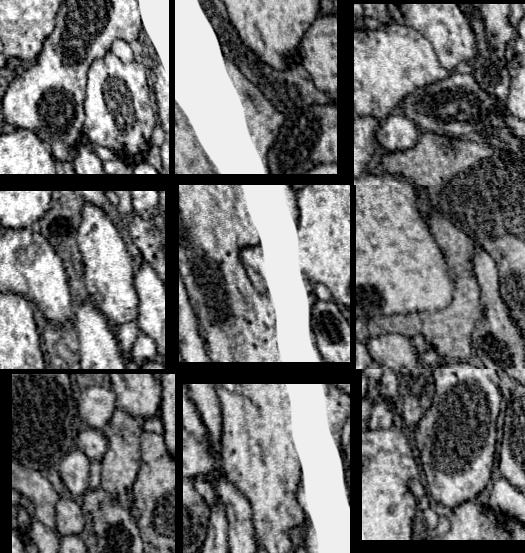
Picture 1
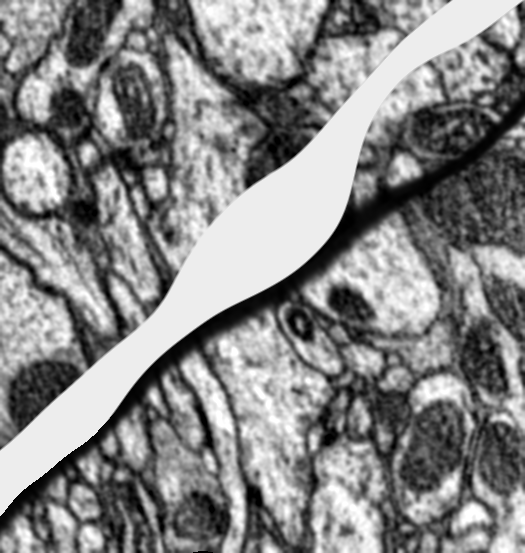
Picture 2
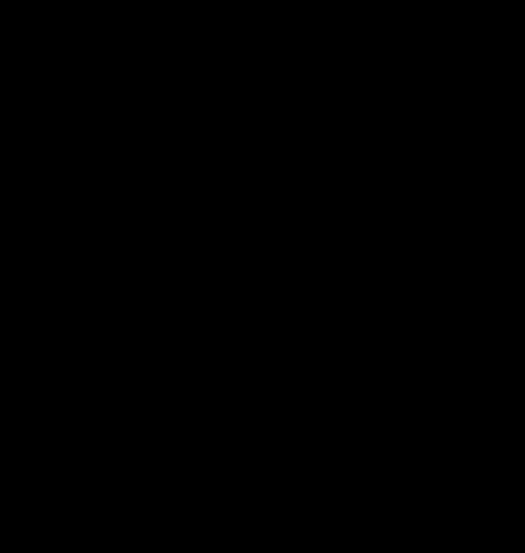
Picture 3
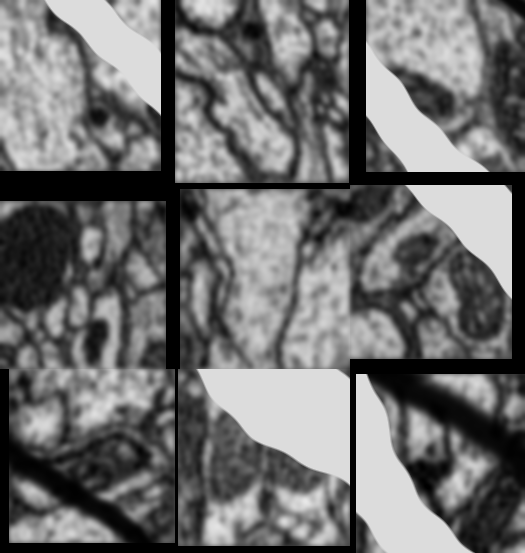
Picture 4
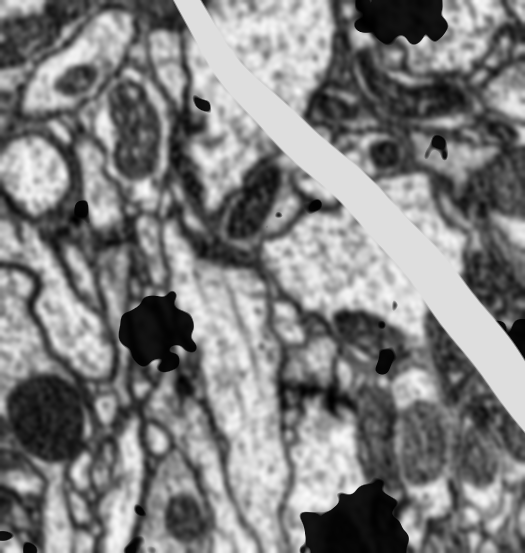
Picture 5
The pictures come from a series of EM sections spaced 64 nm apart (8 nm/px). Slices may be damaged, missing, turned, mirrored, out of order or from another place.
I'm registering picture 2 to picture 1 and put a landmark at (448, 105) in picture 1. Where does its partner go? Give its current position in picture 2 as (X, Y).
(457, 132)

